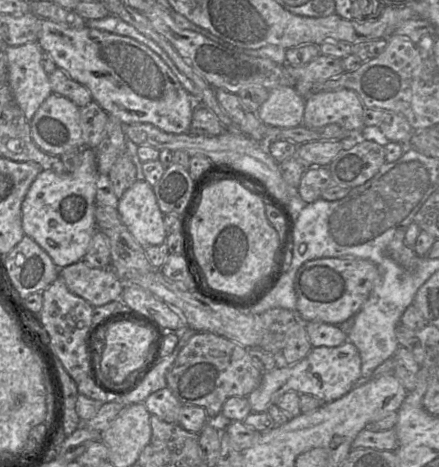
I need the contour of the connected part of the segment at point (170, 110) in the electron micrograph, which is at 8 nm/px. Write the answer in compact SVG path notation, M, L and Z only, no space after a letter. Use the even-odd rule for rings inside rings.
M48 20L42 21L41 31L39 33L37 44L44 54L48 55L56 64L57 68L64 70L72 79L86 86L91 92L93 101L97 102L110 116L117 118L123 125L133 123L148 123L167 133L182 134L185 133L192 122L193 112L197 107L202 106L198 98L193 97L181 84L179 78L174 74L169 65L147 45L126 36L109 33L102 30L84 28L70 28Z

